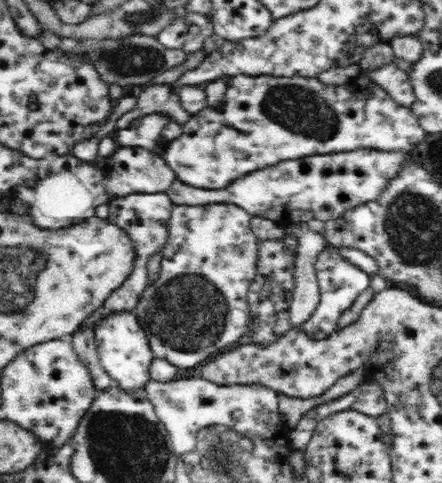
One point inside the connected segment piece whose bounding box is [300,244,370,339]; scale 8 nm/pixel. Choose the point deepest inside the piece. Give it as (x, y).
(340, 283)

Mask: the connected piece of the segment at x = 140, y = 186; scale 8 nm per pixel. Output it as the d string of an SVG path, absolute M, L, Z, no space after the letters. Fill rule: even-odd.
M120 146L108 157L101 170L106 178L107 190L114 199L146 192L165 193L166 189L177 179L175 172L166 164L164 158L140 147Z

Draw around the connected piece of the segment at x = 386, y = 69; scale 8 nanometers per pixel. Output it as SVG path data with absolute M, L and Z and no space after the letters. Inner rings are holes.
M394 63L385 64L382 68L361 76L371 78L402 106L411 109L413 102L416 102L416 95L413 93L413 86L409 80L408 73L404 73Z

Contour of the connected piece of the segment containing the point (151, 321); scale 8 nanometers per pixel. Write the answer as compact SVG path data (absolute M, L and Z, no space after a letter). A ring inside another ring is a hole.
M173 205L168 240L161 250L162 270L158 279L146 287L133 310L145 330L154 357L166 359L178 368L194 368L237 346L238 339L248 333L247 294L258 272L259 260L258 238L252 231L254 226L254 217L236 205Z

